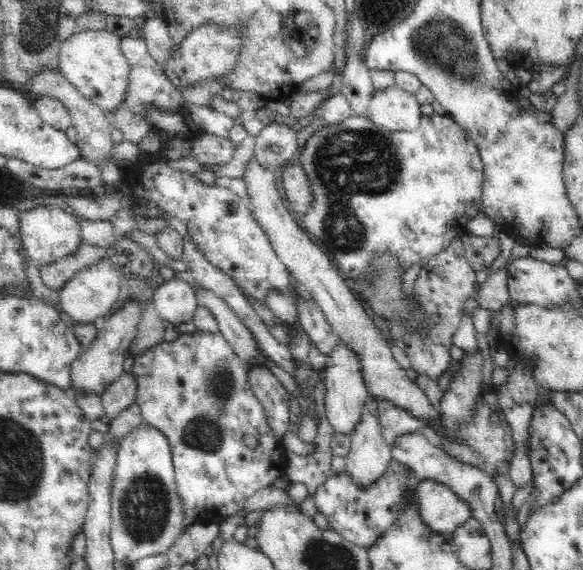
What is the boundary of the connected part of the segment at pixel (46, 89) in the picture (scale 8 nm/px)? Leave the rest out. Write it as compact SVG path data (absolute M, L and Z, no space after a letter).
M42 69L30 79L29 95L50 96L58 99L68 110L71 125L76 128L77 136L75 144L78 146L82 159L94 164L100 163L102 159L107 159L113 147L111 133L114 129L112 119L109 114L101 110L100 107L88 101L62 74L60 71Z

